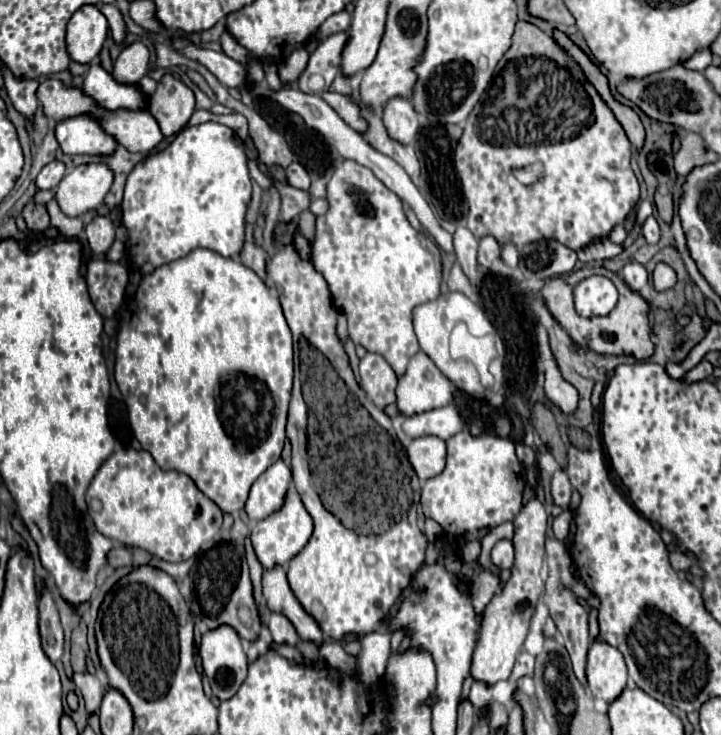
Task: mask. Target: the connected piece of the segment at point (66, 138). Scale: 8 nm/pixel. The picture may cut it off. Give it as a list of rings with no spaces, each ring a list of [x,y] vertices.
[[[78,114],[56,124],[56,138],[64,154],[112,156],[116,152],[116,138],[106,134],[102,122],[92,114]]]

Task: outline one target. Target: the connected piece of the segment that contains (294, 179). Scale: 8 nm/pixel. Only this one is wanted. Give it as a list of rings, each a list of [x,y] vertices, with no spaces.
[[[292,162],[286,168],[286,180],[294,188],[300,188],[300,190],[308,190],[310,188],[310,176],[308,176],[308,172],[298,162]]]

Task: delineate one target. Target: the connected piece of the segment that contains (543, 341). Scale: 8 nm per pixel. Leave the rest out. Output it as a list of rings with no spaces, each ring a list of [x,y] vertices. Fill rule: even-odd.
[[[536,320],[536,342],[538,342],[538,354],[540,354],[540,362],[542,362],[542,368],[544,368],[544,376],[546,376],[546,382],[544,382],[544,392],[546,392],[546,398],[560,408],[560,412],[564,414],[574,414],[578,410],[578,390],[562,378],[560,370],[558,370],[558,364],[556,364],[556,358],[550,350],[550,344],[548,344],[548,334],[546,334],[546,328]]]

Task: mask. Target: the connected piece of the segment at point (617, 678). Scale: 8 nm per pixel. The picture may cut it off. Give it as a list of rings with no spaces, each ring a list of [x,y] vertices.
[[[602,640],[592,642],[588,650],[586,678],[594,698],[606,700],[608,704],[614,702],[616,698],[620,698],[628,682],[624,656]]]

